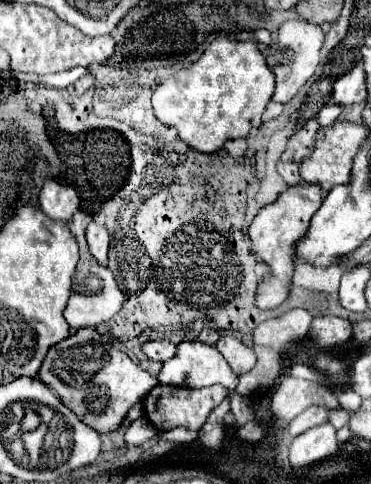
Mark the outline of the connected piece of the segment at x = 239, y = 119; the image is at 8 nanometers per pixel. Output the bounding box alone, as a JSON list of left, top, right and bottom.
[152,37,274,153]

